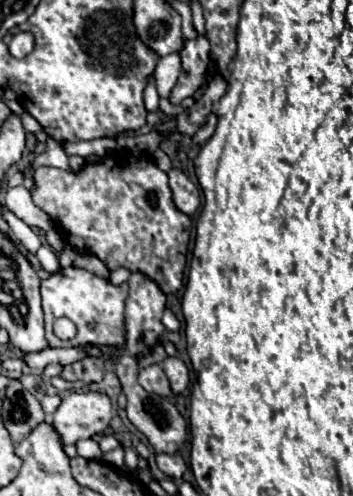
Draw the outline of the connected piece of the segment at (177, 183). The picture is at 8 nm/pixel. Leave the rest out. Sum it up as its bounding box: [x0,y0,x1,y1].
[167,169,200,215]

